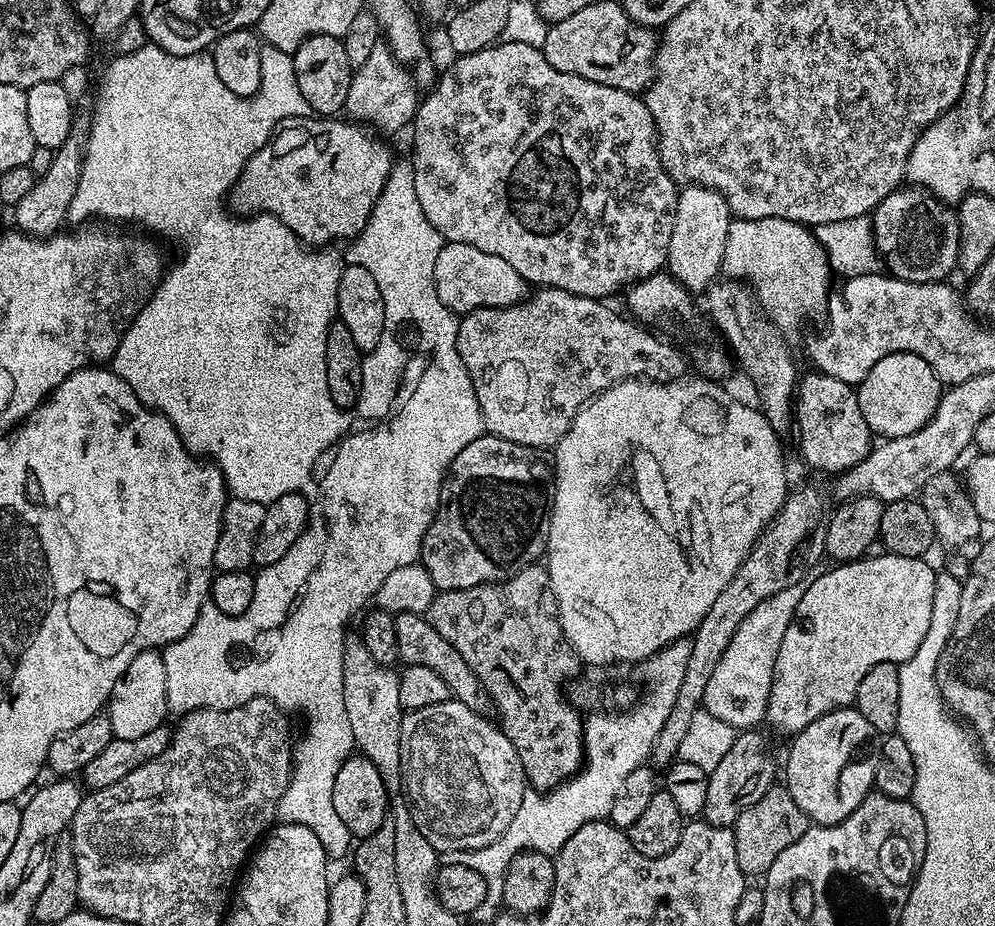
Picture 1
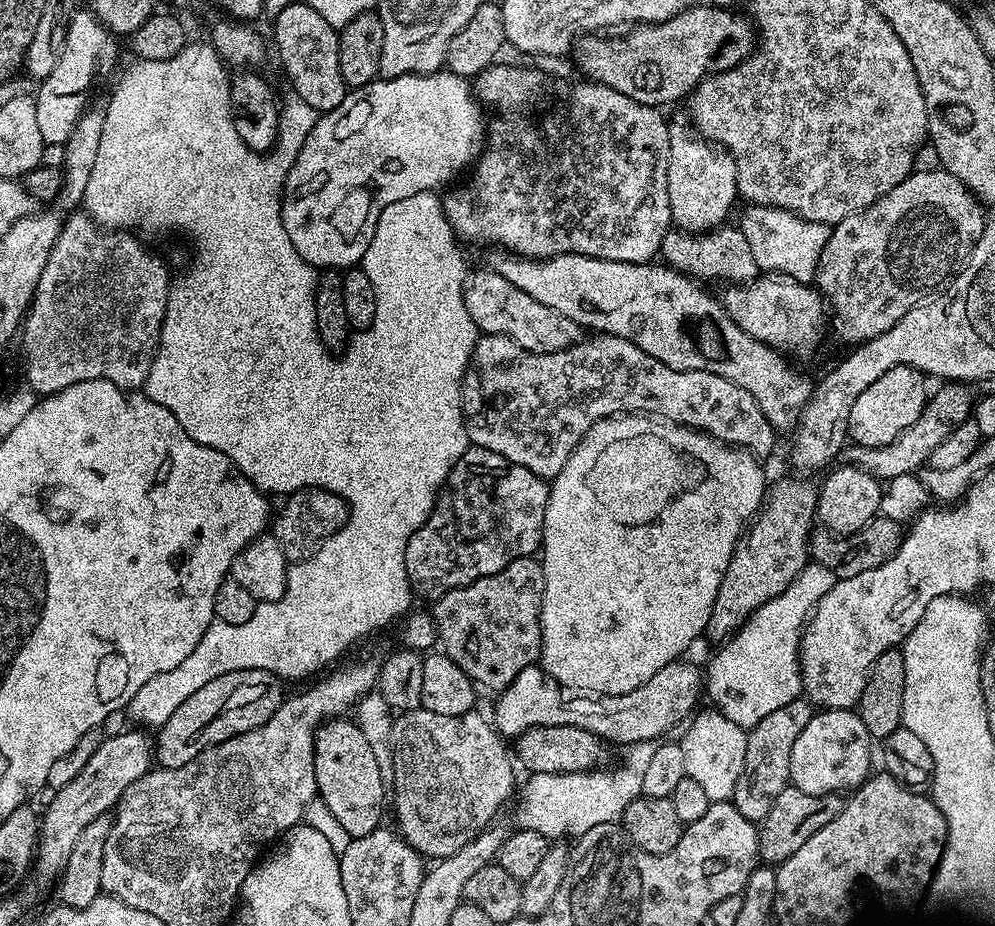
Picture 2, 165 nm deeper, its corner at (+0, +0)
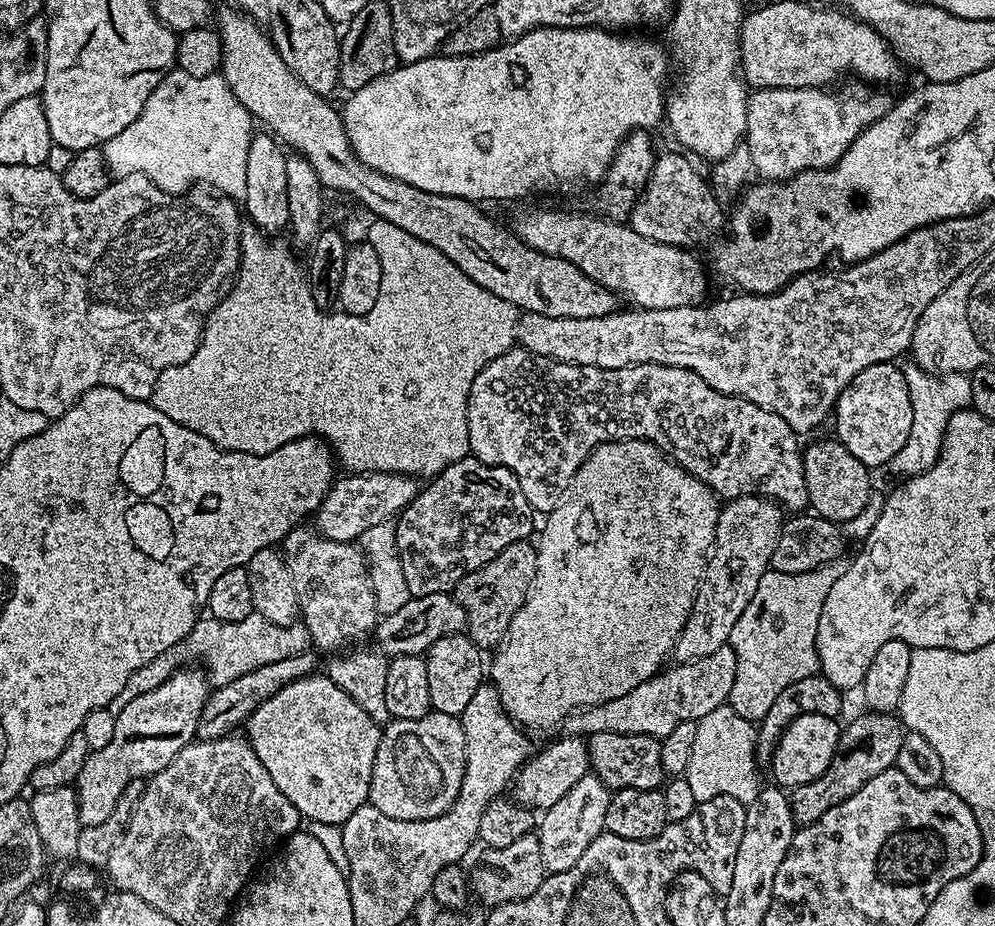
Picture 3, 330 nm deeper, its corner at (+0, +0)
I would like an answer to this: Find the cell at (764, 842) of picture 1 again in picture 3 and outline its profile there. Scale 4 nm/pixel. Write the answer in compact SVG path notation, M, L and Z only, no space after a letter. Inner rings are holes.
M861 711L861 716L856 716L842 728L842 739L830 766L814 782L806 782L802 786L791 789L792 821L798 826L813 824L834 806L846 802L850 794L858 794L870 778L882 774L882 770L893 767L898 758L898 750L902 750L905 727L893 713Z

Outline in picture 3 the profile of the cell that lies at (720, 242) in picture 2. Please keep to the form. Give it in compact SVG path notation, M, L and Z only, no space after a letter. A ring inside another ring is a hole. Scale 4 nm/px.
M661 151L657 155L648 185L644 187L642 194L637 195L636 202L632 206L630 226L635 232L642 234L642 238L650 238L659 244L672 244L676 248L691 249L696 246L692 244L710 243L719 234L720 227L722 232L726 224L726 212L720 209L721 201L712 192L711 183L705 177L704 180L700 177L699 170L691 164L693 161L683 151L675 151Z

